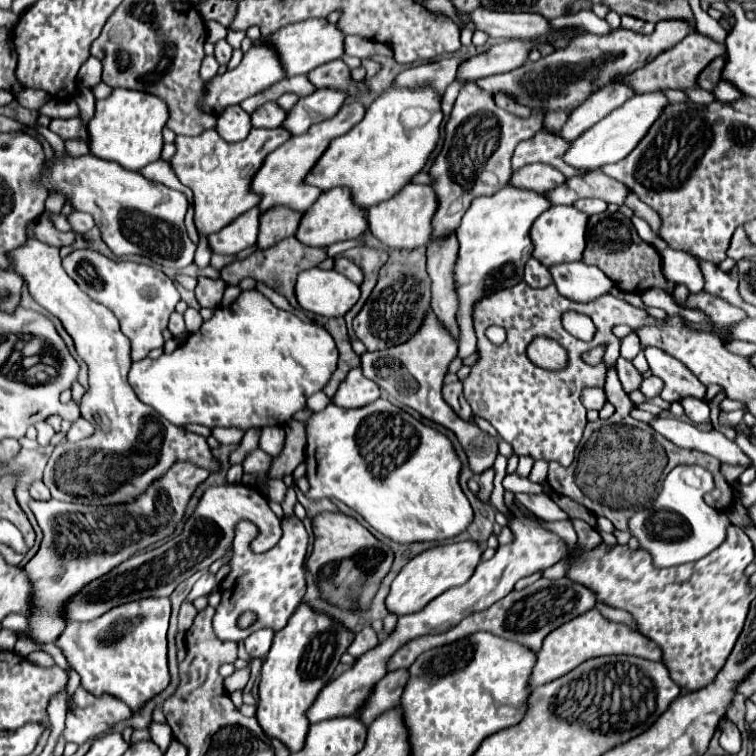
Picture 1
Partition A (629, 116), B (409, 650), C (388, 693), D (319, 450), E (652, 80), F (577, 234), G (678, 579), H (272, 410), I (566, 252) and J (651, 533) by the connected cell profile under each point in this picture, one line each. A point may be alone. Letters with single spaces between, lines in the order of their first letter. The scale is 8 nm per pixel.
A
B
C
D
E
F I
G
H
J

